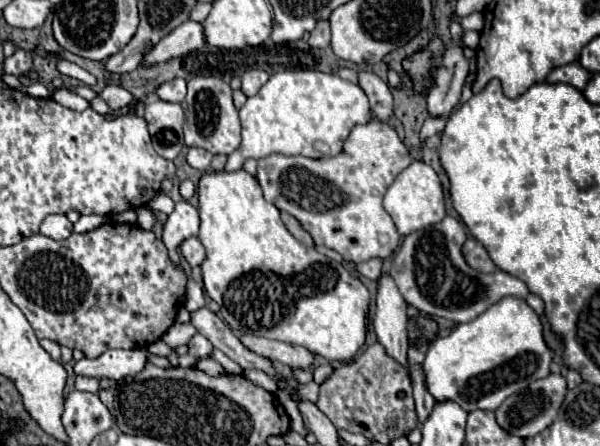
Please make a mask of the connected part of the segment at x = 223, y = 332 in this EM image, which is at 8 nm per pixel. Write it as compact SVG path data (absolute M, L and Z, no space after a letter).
M201 307L201 309L193 311L191 323L197 327L197 331L201 335L205 335L213 343L215 349L221 349L227 357L231 357L243 369L263 369L277 381L277 375L275 375L271 363L267 359L247 351L247 347L233 335L233 331L227 327L227 323L223 323L209 307Z

